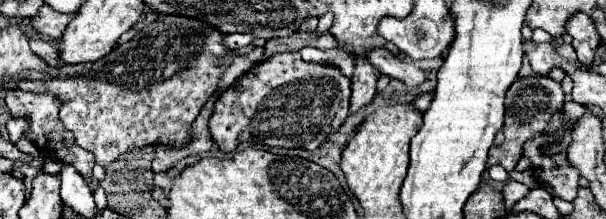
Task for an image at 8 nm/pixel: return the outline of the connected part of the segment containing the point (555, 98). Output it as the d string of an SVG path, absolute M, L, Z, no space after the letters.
M531 75L531 77L519 77L507 91L505 95L505 141L499 147L491 147L489 149L489 165L503 165L507 171L513 171L519 157L523 155L523 143L533 139L535 135L543 133L545 127L549 125L551 117L555 113L563 111L563 91L561 85L557 81L553 81L551 77L543 77L543 75Z

